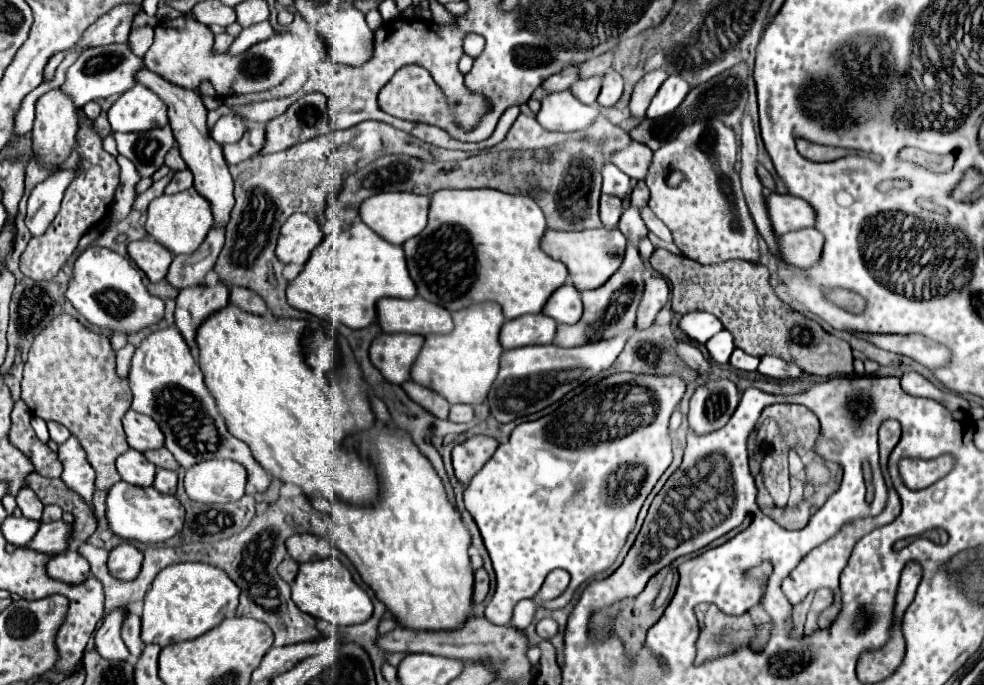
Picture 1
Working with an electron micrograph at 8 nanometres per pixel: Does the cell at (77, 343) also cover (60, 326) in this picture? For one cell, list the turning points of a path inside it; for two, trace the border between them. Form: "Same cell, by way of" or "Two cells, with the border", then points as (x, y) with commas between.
Same cell, by way of (71, 330)

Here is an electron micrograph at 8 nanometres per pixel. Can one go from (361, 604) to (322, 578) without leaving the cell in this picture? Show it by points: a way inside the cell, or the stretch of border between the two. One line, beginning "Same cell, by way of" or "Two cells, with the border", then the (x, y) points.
Same cell, by way of (353, 598)

